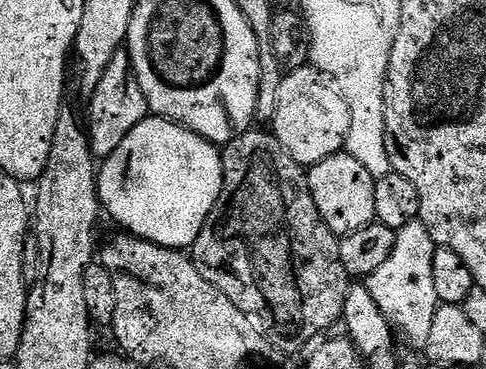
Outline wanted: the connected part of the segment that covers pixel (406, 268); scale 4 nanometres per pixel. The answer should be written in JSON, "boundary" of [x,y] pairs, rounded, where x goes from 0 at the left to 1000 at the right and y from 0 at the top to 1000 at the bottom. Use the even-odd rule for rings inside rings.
{"boundary":[[[866,596],[840,602],[837,612],[813,626],[807,688],[798,694],[788,718],[757,751],[757,778],[765,786],[765,808],[774,808],[774,829],[790,840],[802,867],[802,886],[823,905],[860,949],[874,946],[881,927],[881,902],[889,894],[889,862],[905,832],[897,808],[897,775],[889,775],[889,699],[893,696],[895,659]]]}

